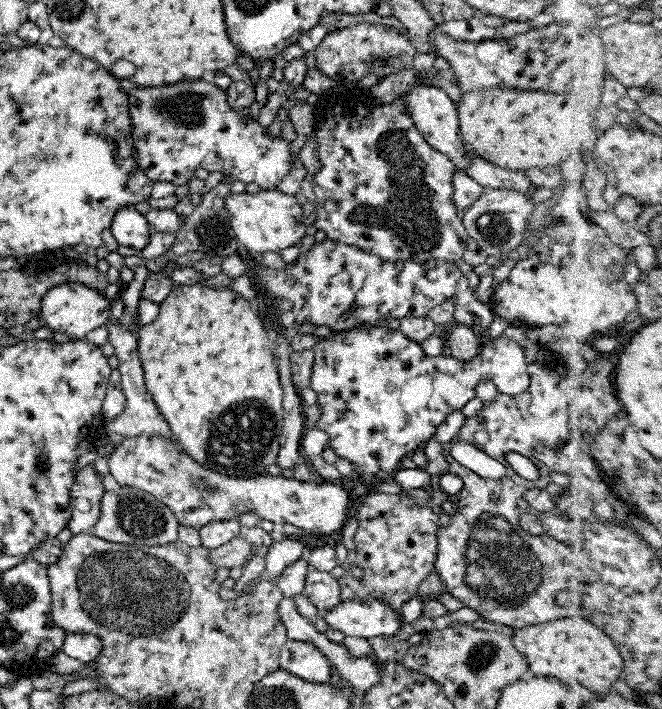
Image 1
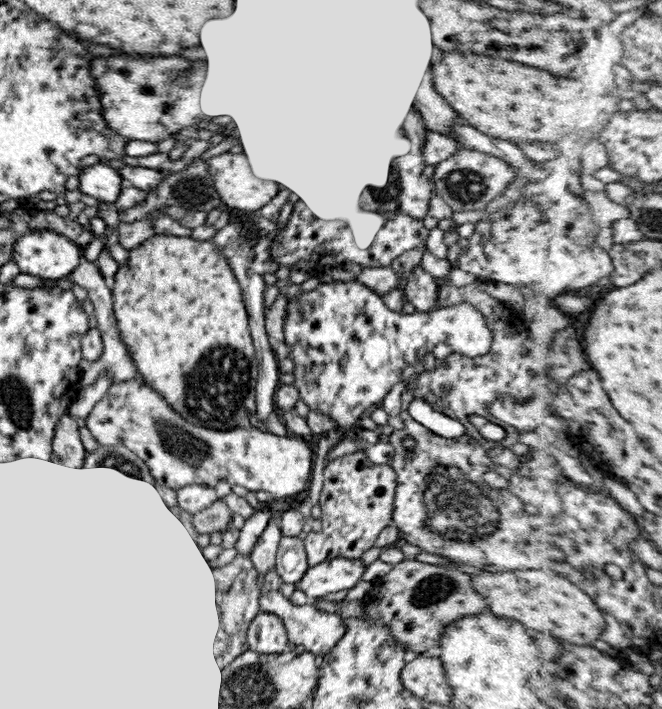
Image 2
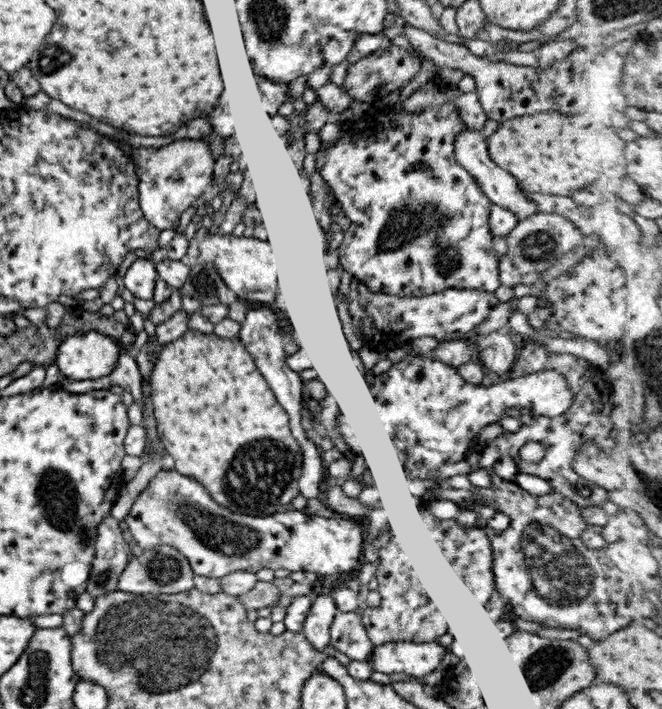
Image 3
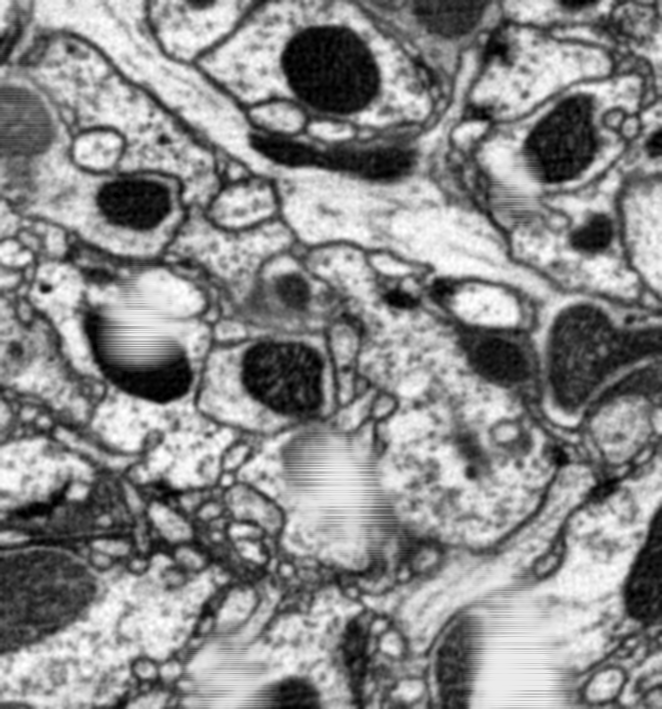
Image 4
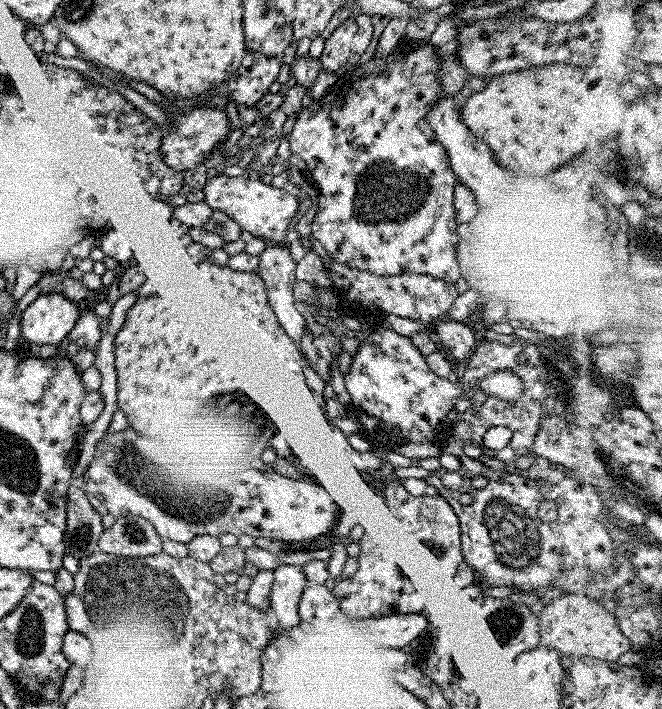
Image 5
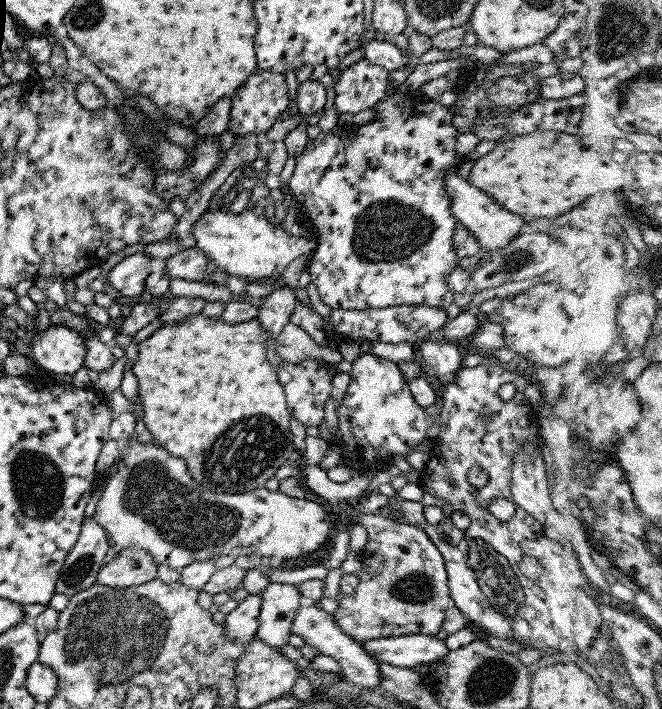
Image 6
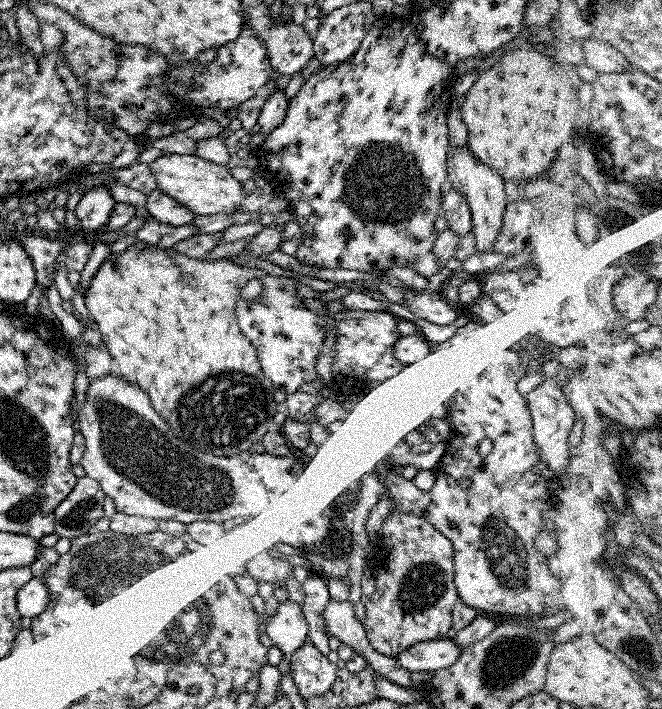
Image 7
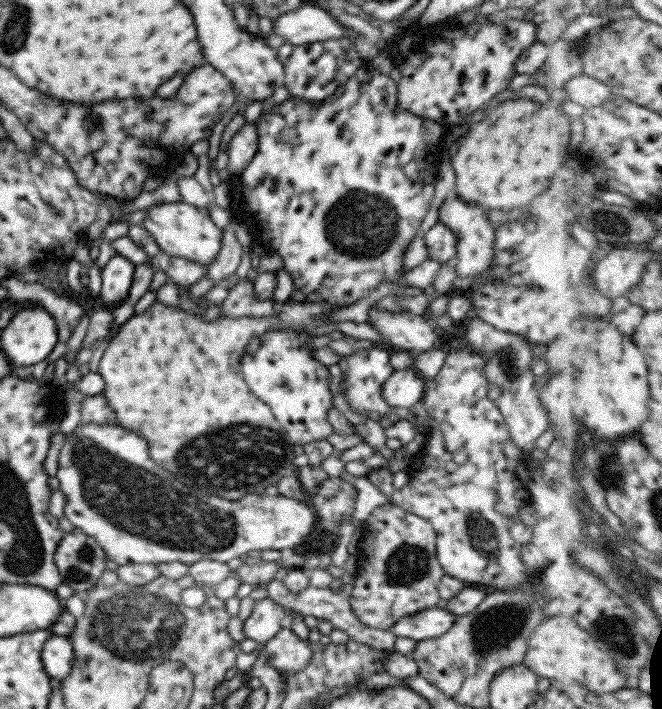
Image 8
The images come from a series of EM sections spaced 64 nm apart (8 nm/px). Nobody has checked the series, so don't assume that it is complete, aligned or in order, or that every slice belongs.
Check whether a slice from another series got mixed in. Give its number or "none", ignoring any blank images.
4

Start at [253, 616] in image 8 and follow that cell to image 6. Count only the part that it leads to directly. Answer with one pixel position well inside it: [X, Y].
[240, 621]

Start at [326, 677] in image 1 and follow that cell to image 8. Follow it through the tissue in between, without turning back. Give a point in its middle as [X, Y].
[288, 656]

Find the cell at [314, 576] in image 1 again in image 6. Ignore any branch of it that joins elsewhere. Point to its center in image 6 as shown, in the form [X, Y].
[359, 669]

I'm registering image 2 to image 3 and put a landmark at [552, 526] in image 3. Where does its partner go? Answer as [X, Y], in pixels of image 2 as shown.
[457, 464]

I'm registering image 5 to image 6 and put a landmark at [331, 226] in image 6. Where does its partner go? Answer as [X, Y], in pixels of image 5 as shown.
[329, 185]

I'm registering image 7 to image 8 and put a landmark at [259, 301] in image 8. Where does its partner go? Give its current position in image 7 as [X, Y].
[265, 249]

